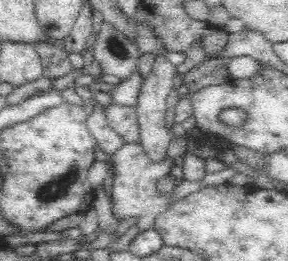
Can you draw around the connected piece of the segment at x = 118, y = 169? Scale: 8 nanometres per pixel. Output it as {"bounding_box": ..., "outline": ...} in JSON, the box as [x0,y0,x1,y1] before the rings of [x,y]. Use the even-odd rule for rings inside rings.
{"bounding_box":[110,142,174,231],"outline":[[[126,142],[111,158],[114,163],[110,198],[113,216],[119,223],[123,222],[125,218],[135,216],[137,218],[136,225],[141,231],[153,229],[153,222],[155,222],[157,216],[161,212],[165,212],[173,203],[171,202],[171,192],[163,194],[157,190],[157,181],[170,172],[174,160],[167,157],[161,162],[152,161],[139,142]]]}

